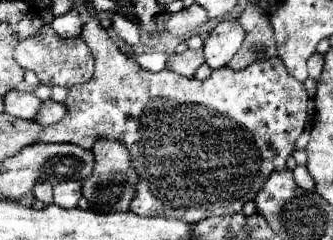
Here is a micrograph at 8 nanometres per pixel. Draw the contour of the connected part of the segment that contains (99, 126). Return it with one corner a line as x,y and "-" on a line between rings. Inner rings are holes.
95,18
83,24
81,36
95,58
95,72
91,80
69,90
65,100
67,116
63,122
47,126
39,142
71,142
81,148
91,148
97,138
109,138
127,144
141,180
131,212
145,218
175,218
185,224
195,224
207,216
233,214
247,200
255,198
273,170
285,168
287,156
295,150
295,140
305,130
309,96
303,84
287,72
281,58
273,56
239,72
223,66
213,70
207,80
197,80
169,70
157,74
143,70
115,46

